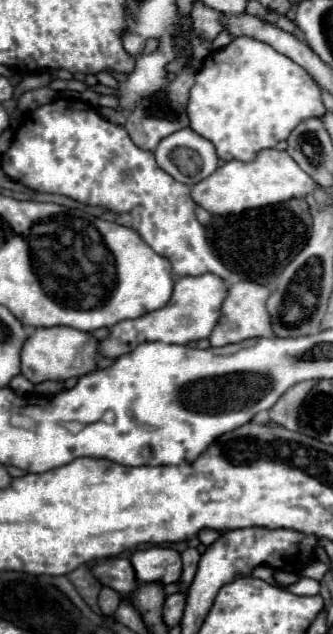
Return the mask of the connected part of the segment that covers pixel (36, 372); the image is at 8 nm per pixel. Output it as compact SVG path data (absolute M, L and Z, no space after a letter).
M39 327L33 335L27 337L21 349L21 375L31 383L43 381L61 381L69 377L81 377L95 371L97 363L97 339L89 333L71 329L71 327Z

